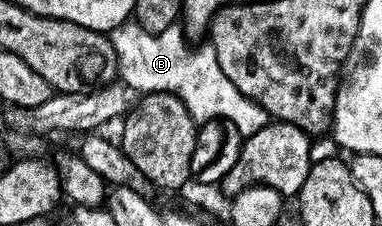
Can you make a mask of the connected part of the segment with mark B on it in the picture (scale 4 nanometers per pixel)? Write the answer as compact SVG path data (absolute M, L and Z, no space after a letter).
M123 24L114 29L108 41L116 66L118 62L118 74L127 78L122 80L128 83L129 89L142 89L143 95L159 92L176 95L198 124L221 120L233 124L244 136L260 132L268 121L264 108L248 100L248 96L244 96L244 92L240 92L236 84L224 76L220 60L216 60L216 52L209 44L189 50L182 43L183 31L179 30L171 28L159 34L149 34L136 24Z

